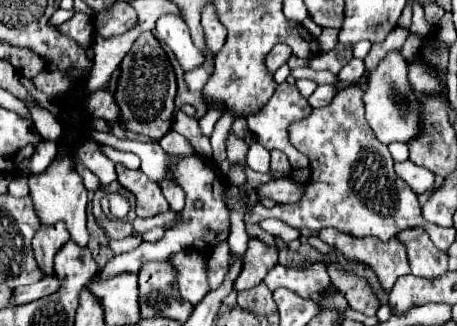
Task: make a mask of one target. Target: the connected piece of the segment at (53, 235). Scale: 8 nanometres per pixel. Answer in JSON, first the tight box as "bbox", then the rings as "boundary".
{"bbox":[32,223,70,273],"boundary":[[[54,223],[54,225],[40,225],[38,233],[34,235],[34,241],[32,241],[32,249],[34,249],[34,255],[38,259],[38,265],[42,267],[44,273],[52,273],[54,269],[54,255],[56,251],[66,243],[66,239],[70,239],[70,233],[66,229],[66,225],[60,223]]]}

